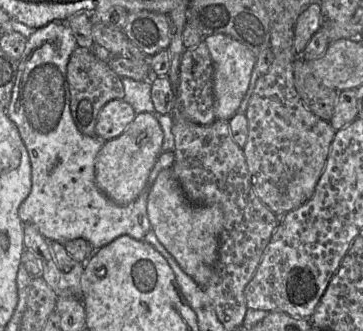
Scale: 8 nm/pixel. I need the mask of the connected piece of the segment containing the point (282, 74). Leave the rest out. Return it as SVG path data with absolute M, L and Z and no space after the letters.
M295 47L293 51L281 50L279 54L274 54L267 73L259 76L245 112L248 119L248 138L243 151L251 183L259 199L277 216L283 216L311 198L336 134L331 124L310 111L299 96L294 83L294 62L297 57Z

